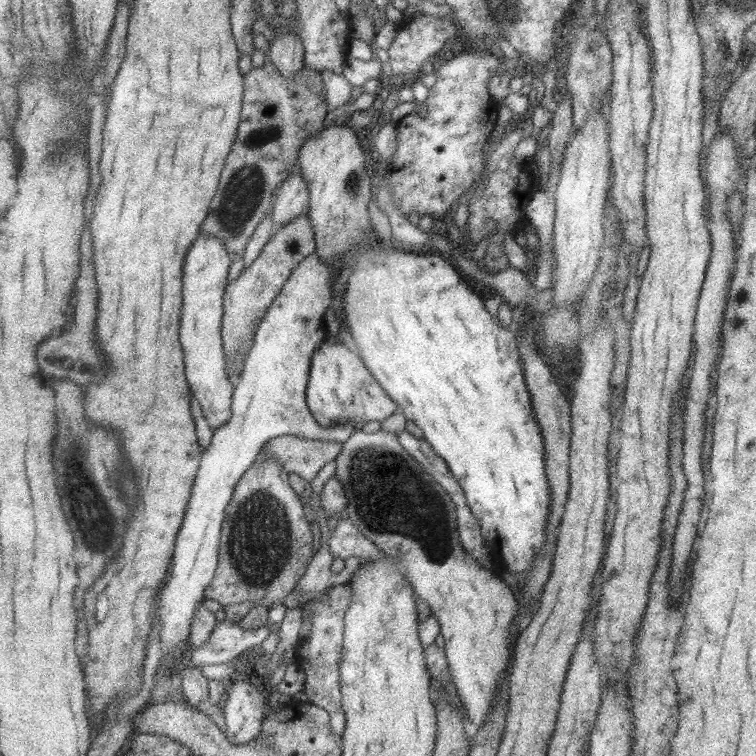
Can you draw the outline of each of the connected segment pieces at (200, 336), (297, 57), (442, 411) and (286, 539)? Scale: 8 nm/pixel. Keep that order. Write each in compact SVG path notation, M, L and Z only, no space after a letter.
M214 235L198 237L186 252L182 266L183 309L179 341L184 353L185 377L193 398L203 409L208 425L216 430L232 417L232 398L236 380L226 373L226 358L221 335L223 298L232 269L224 241Z
M276 31L276 34L272 40L269 41L270 53L268 60L274 65L284 78L294 78L300 74L300 70L305 67L304 52L302 40L292 34L292 32Z
M364 244L358 248L358 255L352 257L354 266L349 270L345 280L346 293L344 294L344 304L341 305L341 312L346 317L349 336L352 338L353 348L358 352L368 371L384 388L389 398L406 415L406 419L424 440L428 441L436 454L447 463L450 473L456 478L458 484L462 486L468 506L470 506L474 516L478 518L481 527L481 534L486 540L486 545L503 560L504 568L508 572L516 574L518 580L517 588L526 582L526 574L532 568L532 562L536 556L542 552L544 541L547 536L548 514L550 514L550 485L545 472L545 450L542 432L537 420L533 420L530 414L533 411L531 395L526 386L526 379L520 355L516 351L516 333L510 328L504 328L498 317L494 317L486 305L484 299L476 294L474 290L468 288L465 280L462 279L458 270L448 264L442 256L434 256L418 253L418 250L398 250L388 247L378 246L378 250L373 245Z
M260 456L256 460L255 464L244 474L242 478L235 484L232 500L228 503L225 510L224 525L221 531L221 541L219 544L218 552L218 566L216 566L216 572L212 578L212 582L208 584L208 588L204 590L204 598L217 600L222 606L228 606L228 604L240 604L241 602L256 602L256 604L264 604L266 600L270 602L268 609L278 606L278 604L284 604L284 598L291 594L298 584L298 580L302 578L302 574L306 572L308 565L311 562L311 558L314 554L313 534L311 530L311 524L308 522L304 512L304 505L300 501L300 497L296 495L296 492L290 487L288 483L288 474L277 464L275 461L269 459L264 461Z

